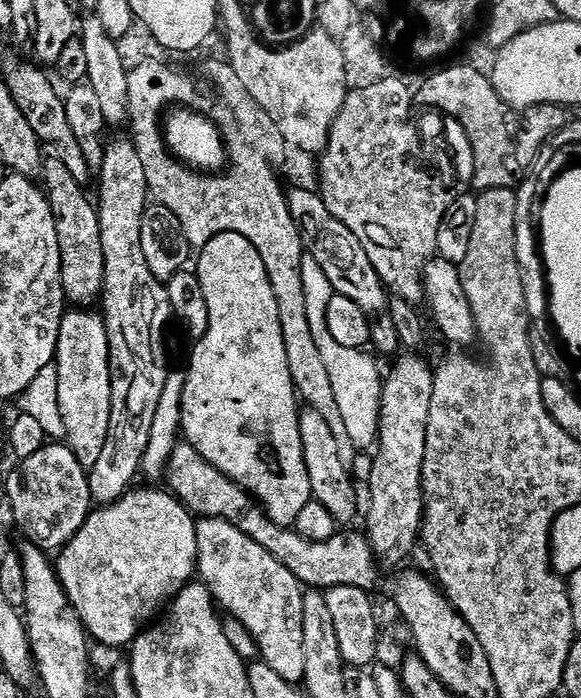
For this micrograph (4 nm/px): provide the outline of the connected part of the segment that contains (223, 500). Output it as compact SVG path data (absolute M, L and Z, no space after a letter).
M181 442L176 446L176 453L172 456L172 463L166 473L166 484L173 496L197 518L206 516L221 516L237 528L242 530L262 550L274 554L294 578L300 580L301 585L308 590L327 590L334 586L354 586L372 590L376 584L376 568L378 561L372 552L372 544L367 535L352 530L344 530L326 542L314 542L298 535L292 528L279 528L263 508L253 500L249 492L242 486L235 484L222 470L210 466L194 446Z

